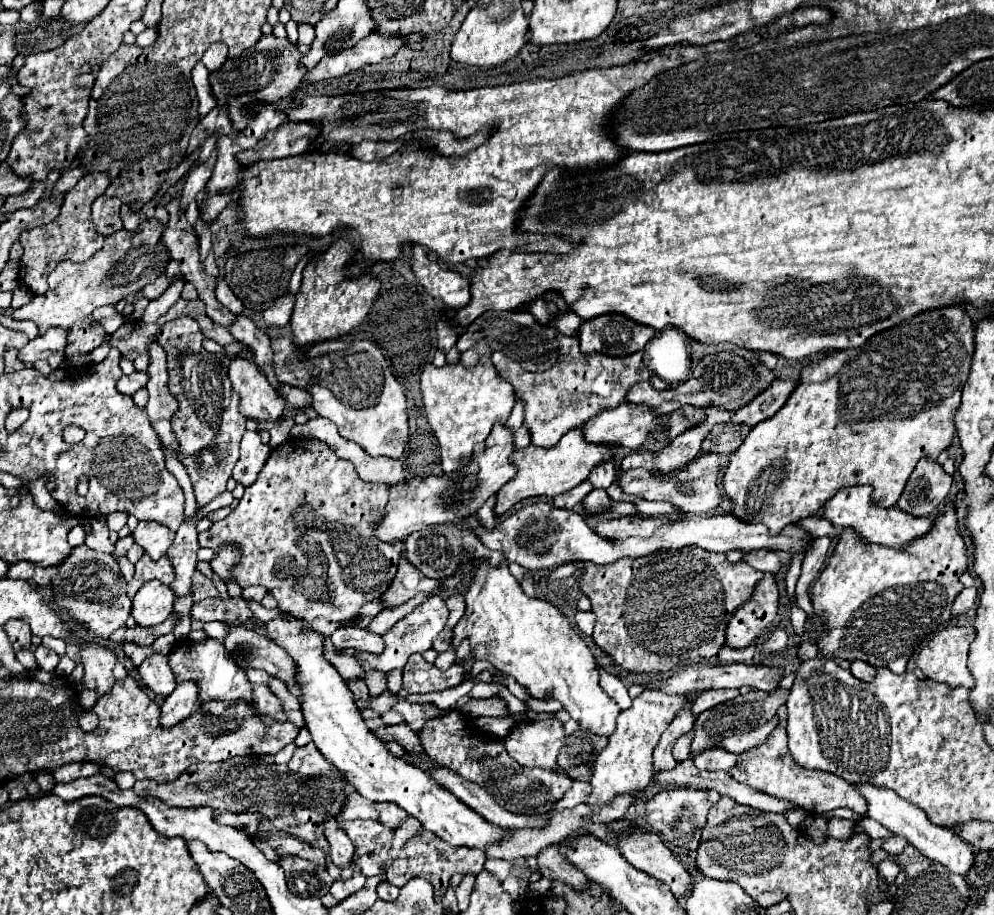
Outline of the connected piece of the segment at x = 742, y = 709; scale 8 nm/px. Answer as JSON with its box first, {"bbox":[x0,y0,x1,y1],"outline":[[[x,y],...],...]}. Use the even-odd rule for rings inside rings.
{"bbox":[690,689,788,753],"outline":[[[776,689],[774,693],[766,693],[766,691],[748,691],[746,695],[738,695],[736,699],[732,701],[726,701],[718,707],[712,707],[704,713],[700,713],[694,721],[694,739],[692,739],[692,745],[690,749],[694,753],[700,753],[704,749],[710,749],[710,747],[716,747],[722,739],[730,737],[730,735],[740,735],[740,733],[746,733],[746,731],[752,731],[760,725],[764,725],[766,721],[770,721],[774,715],[776,715],[776,709],[786,703],[788,699],[788,691],[784,689]]]}

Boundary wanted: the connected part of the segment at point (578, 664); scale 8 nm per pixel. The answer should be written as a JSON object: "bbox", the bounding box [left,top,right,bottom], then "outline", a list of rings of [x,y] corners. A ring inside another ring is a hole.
{"bbox":[452,555,618,735],"outline":[[[462,555],[462,567],[458,567],[452,577],[464,583],[462,595],[466,599],[466,613],[454,627],[454,647],[464,637],[470,639],[474,651],[464,659],[468,665],[472,659],[486,659],[524,685],[532,697],[542,699],[546,691],[550,691],[582,729],[598,735],[612,735],[618,705],[598,685],[596,659],[588,645],[556,607],[544,599],[538,601],[524,595],[520,583],[508,571],[508,565],[492,567],[490,559],[466,559],[466,555]],[[468,565],[472,565],[474,571],[462,573]]]}

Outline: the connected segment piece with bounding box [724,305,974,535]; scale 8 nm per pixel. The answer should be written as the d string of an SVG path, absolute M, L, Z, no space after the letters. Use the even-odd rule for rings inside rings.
M946 305L946 307L922 311L902 325L896 325L896 327L876 333L858 349L834 351L834 353L828 353L826 359L810 361L800 371L800 381L798 381L796 389L792 391L792 395L788 397L788 401L784 403L784 407L774 417L758 423L748 433L748 437L744 439L740 449L730 457L728 469L724 473L724 489L726 489L726 495L734 503L732 513L746 523L762 523L768 527L770 535L776 535L778 531L782 531L784 525L790 525L790 523L798 521L800 517L818 515L820 507L824 505L826 499L830 499L834 495L834 491L838 491L842 487L850 487L850 485L872 485L874 487L874 503L878 503L880 507L894 507L910 473L914 471L918 459L920 457L938 459L938 455L952 443L954 413L960 405L960 393L962 393L962 387L964 387L968 371L970 371L972 351L974 351L974 337L972 337L972 321L970 321L968 313L962 309L962 305ZM842 363L850 363L850 367L846 367L846 371L842 371Z

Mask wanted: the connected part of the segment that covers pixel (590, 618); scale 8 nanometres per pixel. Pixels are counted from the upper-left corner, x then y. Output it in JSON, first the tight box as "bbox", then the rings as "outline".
{"bbox":[576,611,596,635],"outline":[[[578,611],[578,613],[576,613],[576,625],[578,625],[580,631],[586,633],[586,635],[592,635],[594,621],[596,621],[596,615],[594,615],[592,611]]]}

